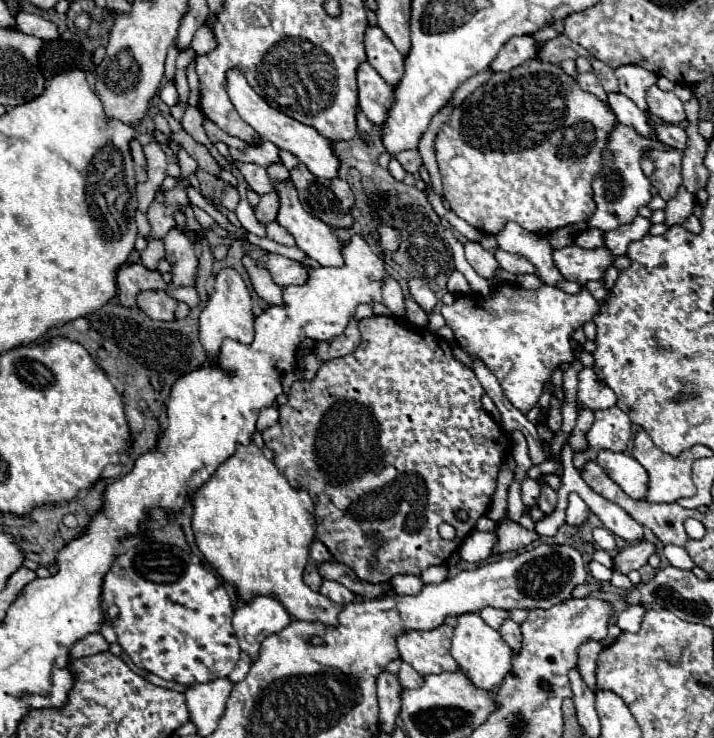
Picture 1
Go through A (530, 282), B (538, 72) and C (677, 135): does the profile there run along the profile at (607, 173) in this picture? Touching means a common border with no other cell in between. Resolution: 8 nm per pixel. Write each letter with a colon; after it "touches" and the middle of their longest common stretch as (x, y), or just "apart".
A: apart
B: touches (599, 172)
C: touches (663, 143)

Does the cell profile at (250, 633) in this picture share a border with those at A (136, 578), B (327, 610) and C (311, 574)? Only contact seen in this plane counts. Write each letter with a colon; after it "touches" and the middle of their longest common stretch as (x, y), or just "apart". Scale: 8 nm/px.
A: touches (234, 631)
B: touches (274, 598)
C: apart

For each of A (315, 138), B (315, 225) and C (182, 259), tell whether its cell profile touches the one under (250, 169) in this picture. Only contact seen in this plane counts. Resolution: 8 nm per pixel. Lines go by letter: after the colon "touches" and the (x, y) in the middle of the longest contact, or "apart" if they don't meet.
A: apart
B: touches (272, 184)
C: apart

